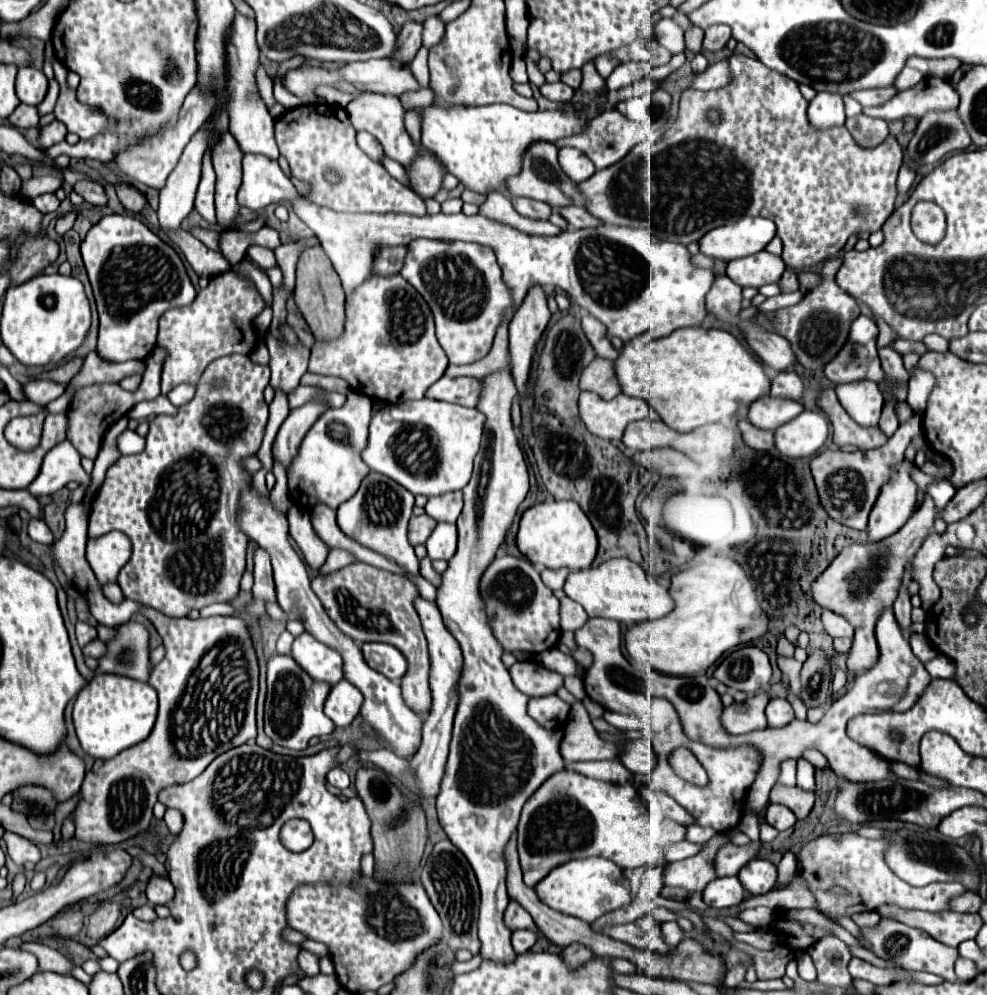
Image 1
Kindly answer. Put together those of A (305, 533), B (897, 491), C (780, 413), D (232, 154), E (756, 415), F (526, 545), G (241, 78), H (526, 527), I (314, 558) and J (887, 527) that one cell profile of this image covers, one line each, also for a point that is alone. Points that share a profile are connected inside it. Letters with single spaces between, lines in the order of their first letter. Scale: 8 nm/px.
A I
B J
C E
D
F H
G

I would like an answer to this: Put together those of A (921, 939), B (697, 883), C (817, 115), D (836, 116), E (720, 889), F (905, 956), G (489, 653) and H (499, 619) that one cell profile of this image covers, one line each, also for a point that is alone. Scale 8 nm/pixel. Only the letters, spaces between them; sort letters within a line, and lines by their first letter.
A F
B
C D
E
G
H

